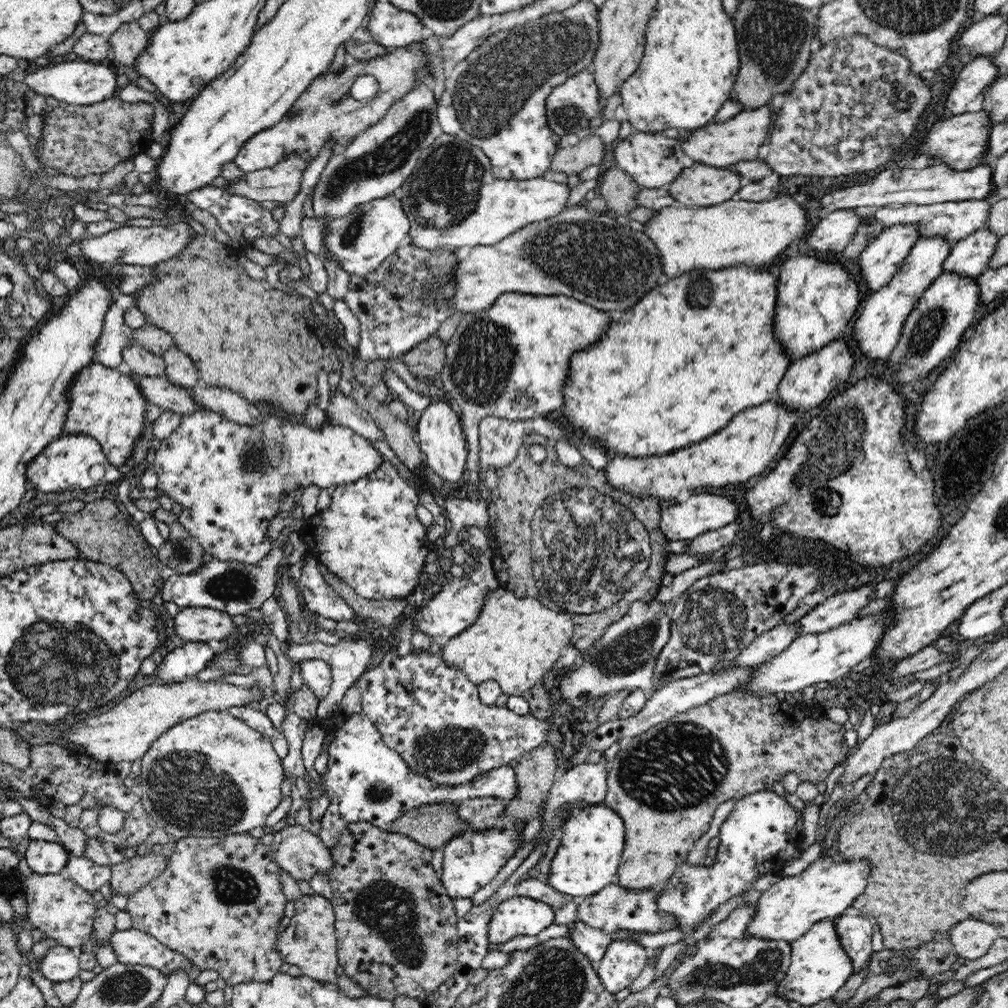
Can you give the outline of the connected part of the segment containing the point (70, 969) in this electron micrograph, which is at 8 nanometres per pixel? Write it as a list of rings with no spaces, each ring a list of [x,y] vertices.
[[[58,945],[48,949],[39,962],[39,969],[53,983],[66,982],[79,976],[81,970],[78,958],[77,950]]]

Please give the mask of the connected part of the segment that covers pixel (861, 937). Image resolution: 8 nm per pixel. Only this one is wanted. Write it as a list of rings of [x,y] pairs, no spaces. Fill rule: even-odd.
[[[847,911],[832,919],[842,949],[852,961],[852,974],[868,970],[868,958],[872,954],[872,922]]]

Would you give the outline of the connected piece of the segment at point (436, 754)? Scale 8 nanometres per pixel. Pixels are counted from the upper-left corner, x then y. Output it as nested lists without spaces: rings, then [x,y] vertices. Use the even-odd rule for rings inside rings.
[[[396,650],[386,653],[376,668],[360,676],[357,684],[361,692],[363,713],[380,732],[384,744],[396,751],[412,771],[440,785],[465,784],[488,770],[492,771],[492,768],[518,760],[534,748],[545,745],[553,725],[548,718],[538,720],[530,713],[519,716],[506,708],[482,704],[478,687],[468,681],[462,671],[446,667],[442,663],[442,655],[427,654],[421,650],[420,654],[408,653],[404,657],[398,656]]]

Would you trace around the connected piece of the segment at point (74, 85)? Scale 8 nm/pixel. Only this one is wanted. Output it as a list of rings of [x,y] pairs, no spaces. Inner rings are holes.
[[[70,60],[56,66],[38,68],[24,78],[21,87],[30,88],[35,94],[70,104],[94,104],[116,96],[116,75],[112,70],[98,62]]]

